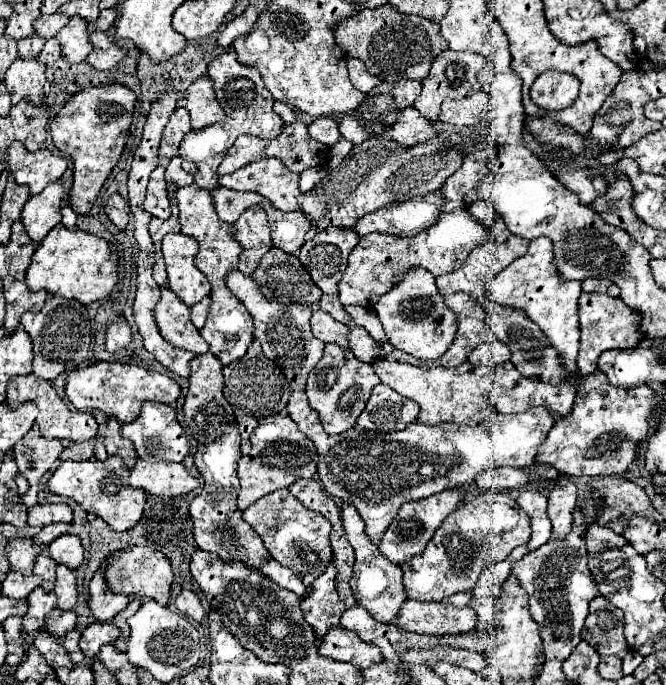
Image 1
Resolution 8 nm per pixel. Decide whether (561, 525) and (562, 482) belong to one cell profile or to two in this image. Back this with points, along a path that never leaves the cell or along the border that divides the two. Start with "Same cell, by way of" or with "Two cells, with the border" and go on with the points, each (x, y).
Same cell, by way of (562, 524)

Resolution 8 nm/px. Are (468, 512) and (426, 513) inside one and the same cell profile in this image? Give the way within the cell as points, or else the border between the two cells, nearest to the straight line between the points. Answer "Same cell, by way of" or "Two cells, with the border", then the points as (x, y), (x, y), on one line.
Two cells, with the border (401, 566), (405, 561), (423, 553), (427, 543), (435, 535), (435, 531), (441, 527), (443, 521), (451, 513), (454, 513), (462, 503)

